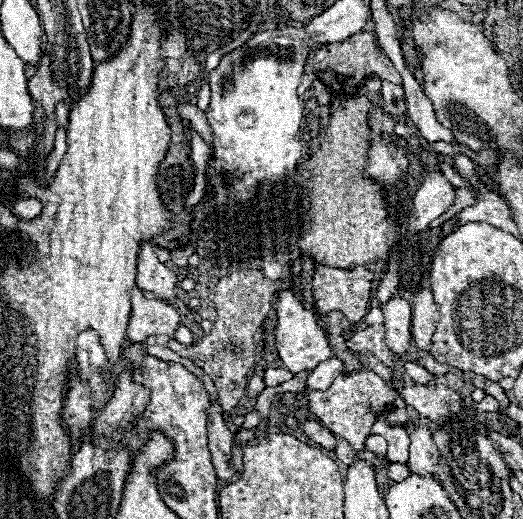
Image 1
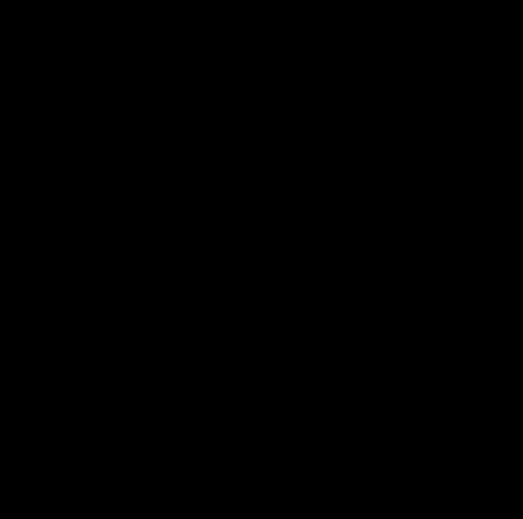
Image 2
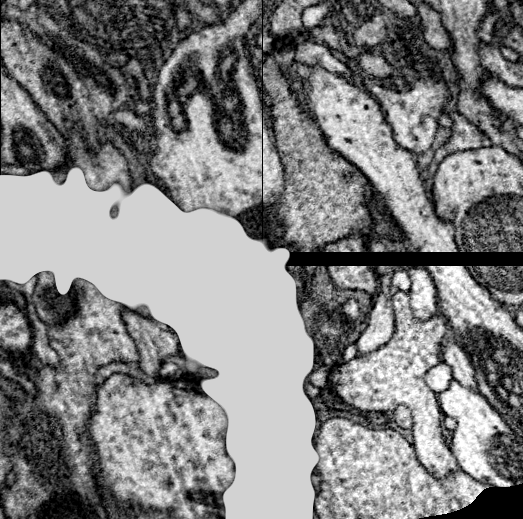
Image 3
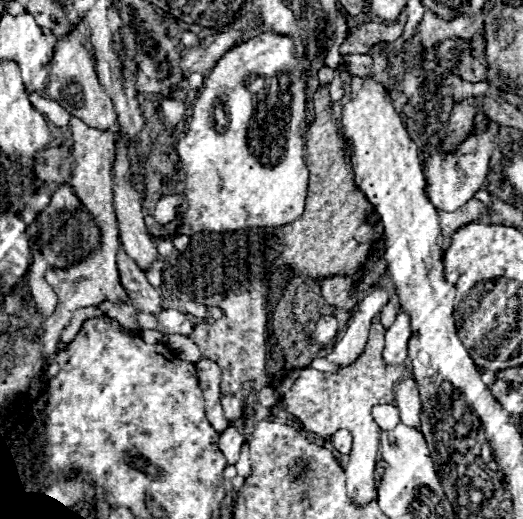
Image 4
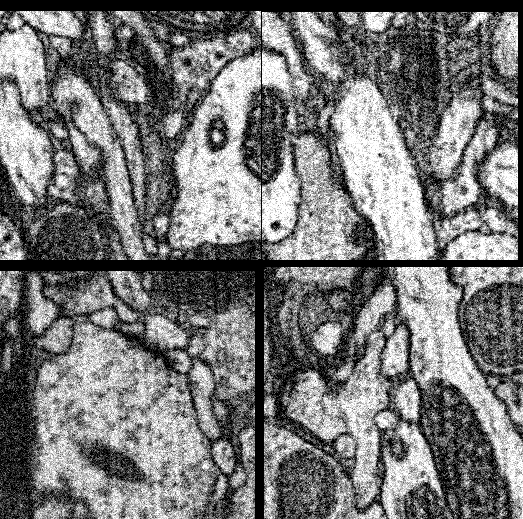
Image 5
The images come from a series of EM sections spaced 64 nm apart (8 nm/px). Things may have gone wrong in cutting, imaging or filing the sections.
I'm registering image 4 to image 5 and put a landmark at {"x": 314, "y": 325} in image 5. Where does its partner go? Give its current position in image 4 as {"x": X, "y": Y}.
{"x": 312, "y": 318}

